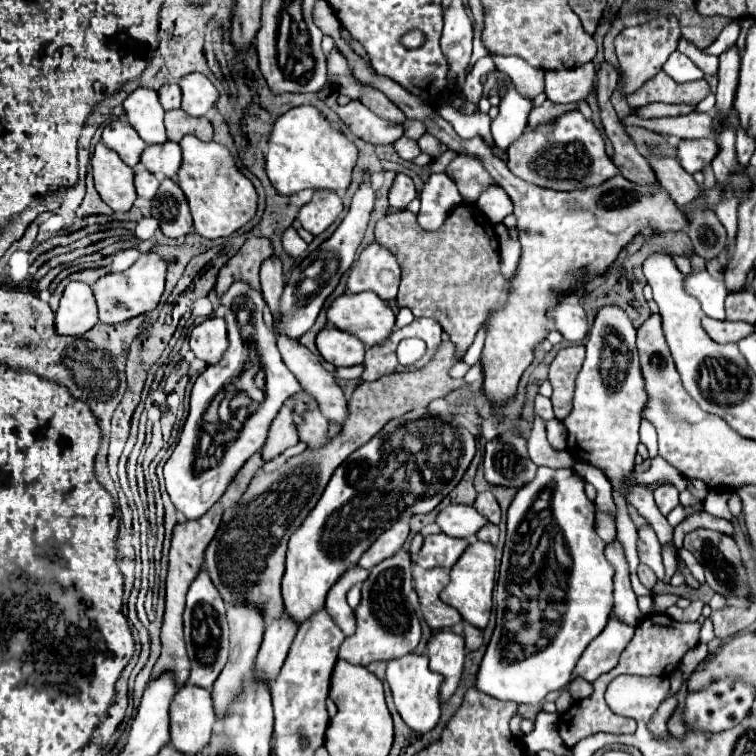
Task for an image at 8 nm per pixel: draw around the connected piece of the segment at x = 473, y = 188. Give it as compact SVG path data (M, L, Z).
M457 154L445 172L457 184L461 198L469 204L475 204L489 186L497 186L493 176L483 168L483 162L469 154Z

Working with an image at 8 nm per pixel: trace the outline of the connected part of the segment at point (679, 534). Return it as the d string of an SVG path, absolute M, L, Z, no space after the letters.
M695 512L691 514L687 520L683 520L679 526L675 526L675 546L681 548L683 546L683 538L685 534L693 532L693 530L699 530L699 528L709 528L709 530L717 530L721 534L727 534L727 536L733 536L733 524L731 522L725 522L725 520L719 520L719 518L713 518L711 514L707 512Z

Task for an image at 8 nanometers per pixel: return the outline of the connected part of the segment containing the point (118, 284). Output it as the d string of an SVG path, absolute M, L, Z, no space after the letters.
M145 252L129 270L101 276L93 286L97 306L99 306L99 320L105 324L119 324L139 314L155 310L165 288L165 274L167 274L165 260L155 252Z

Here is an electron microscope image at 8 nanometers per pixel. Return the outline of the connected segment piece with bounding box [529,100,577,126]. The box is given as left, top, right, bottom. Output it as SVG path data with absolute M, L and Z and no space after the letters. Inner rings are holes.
M545 100L541 106L533 108L529 114L529 124L531 126L539 126L541 122L551 122L555 116L563 114L565 110L575 110L577 104L553 104L551 100Z

